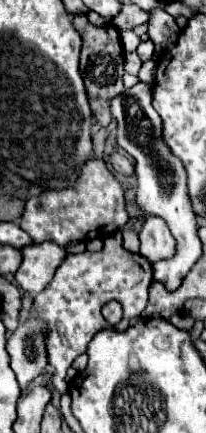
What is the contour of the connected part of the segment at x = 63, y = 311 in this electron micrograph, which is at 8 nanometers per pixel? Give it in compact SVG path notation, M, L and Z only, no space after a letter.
M121 232L105 238L105 246L99 252L81 252L67 254L61 266L55 272L55 278L35 296L33 300L33 316L41 318L47 324L45 348L47 348L47 364L53 368L49 384L59 392L67 392L65 374L71 362L87 350L89 340L103 328L113 328L101 316L103 304L109 300L119 300L123 304L123 320L115 326L117 330L125 330L133 318L139 318L149 302L149 286L153 282L153 268L147 258L141 254L133 254L123 248Z

